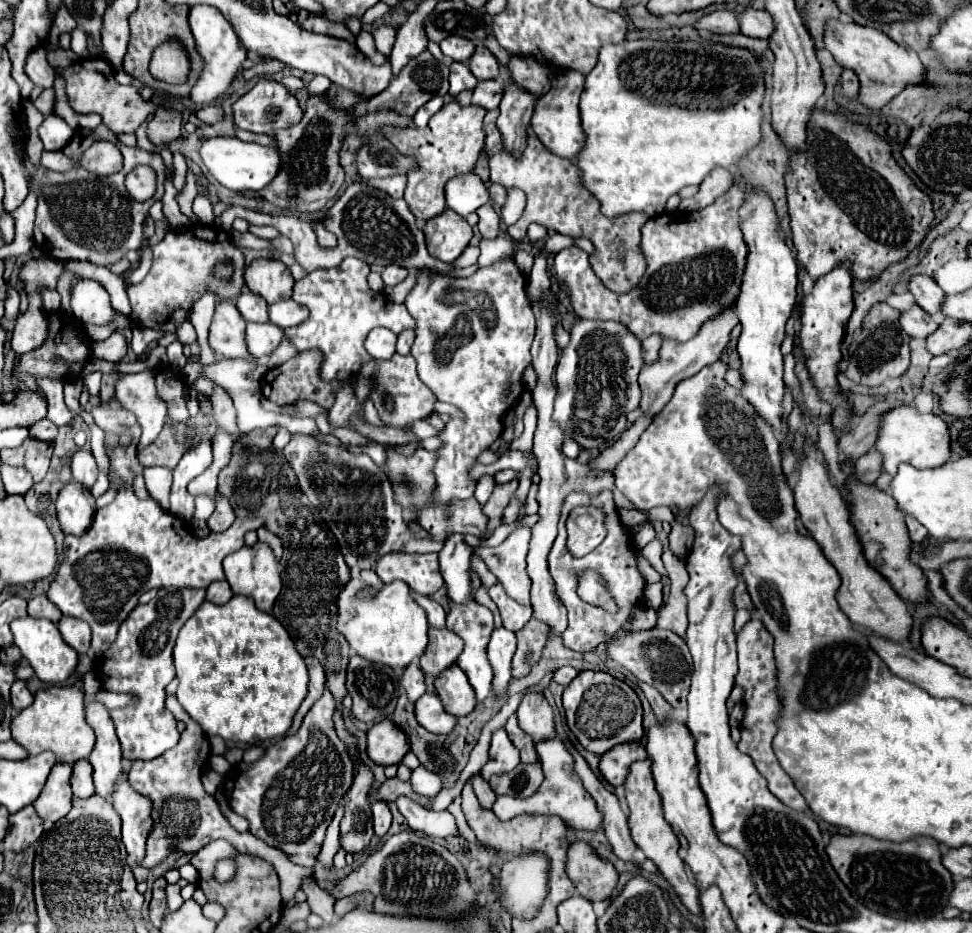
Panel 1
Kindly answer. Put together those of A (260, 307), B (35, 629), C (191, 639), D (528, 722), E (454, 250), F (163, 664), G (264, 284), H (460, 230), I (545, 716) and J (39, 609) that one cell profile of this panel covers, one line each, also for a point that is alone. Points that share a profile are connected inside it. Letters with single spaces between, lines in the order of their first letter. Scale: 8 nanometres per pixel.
A
B
C
D I
E H
F
G
J

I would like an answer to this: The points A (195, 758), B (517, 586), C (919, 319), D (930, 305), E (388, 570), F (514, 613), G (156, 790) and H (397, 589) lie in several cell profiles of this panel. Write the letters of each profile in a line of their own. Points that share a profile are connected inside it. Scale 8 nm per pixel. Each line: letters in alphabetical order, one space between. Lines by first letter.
A G
B
C
D
E
F
H

